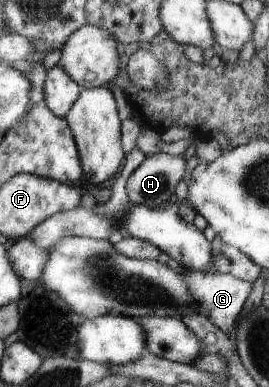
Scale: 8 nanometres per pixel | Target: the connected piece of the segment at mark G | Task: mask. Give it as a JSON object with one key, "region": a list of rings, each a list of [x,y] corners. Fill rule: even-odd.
{"region":[[[185,270],[182,275],[184,275],[185,282],[188,284],[193,301],[197,303],[197,311],[206,314],[210,321],[228,336],[231,329],[235,327],[238,315],[243,310],[245,301],[250,295],[251,282],[216,271],[206,273]]]}

